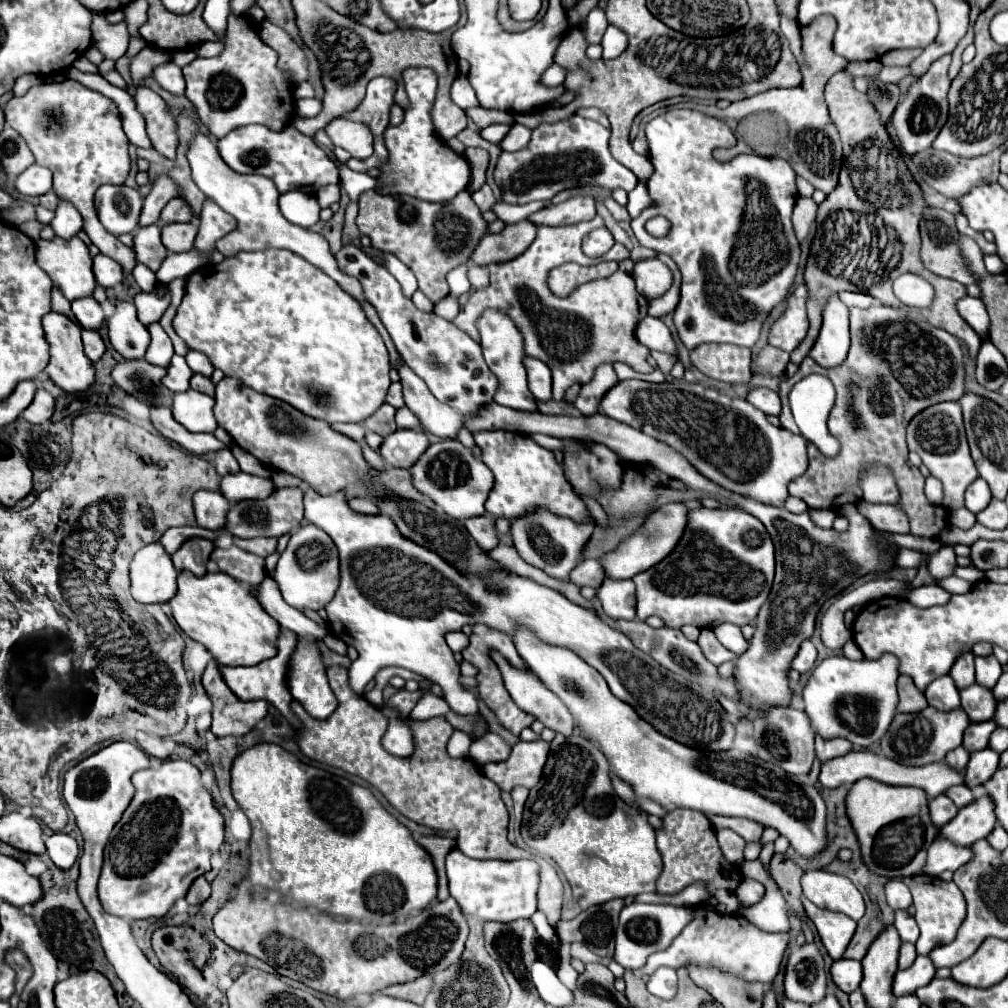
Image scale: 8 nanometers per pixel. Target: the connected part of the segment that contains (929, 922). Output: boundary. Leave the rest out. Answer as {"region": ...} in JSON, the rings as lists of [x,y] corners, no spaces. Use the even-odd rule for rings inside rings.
{"region":[[[914,875],[914,877],[906,879],[906,885],[914,897],[916,921],[920,927],[920,939],[916,941],[918,955],[928,955],[934,947],[944,945],[944,943],[952,943],[958,927],[962,925],[962,921],[966,917],[964,895],[956,887],[956,883],[954,881],[946,883],[938,877],[930,877],[930,875]]]}

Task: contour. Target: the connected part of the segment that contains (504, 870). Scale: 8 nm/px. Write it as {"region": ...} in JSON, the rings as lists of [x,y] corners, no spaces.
{"region":[[[452,849],[446,857],[446,873],[450,881],[450,895],[458,901],[466,917],[482,921],[514,921],[522,917],[528,919],[536,911],[540,865],[534,859],[478,861],[466,857],[460,849]]]}

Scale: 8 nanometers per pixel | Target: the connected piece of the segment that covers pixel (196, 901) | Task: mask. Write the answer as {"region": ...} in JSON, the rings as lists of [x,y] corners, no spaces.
{"region":[[[198,877],[192,885],[190,885],[190,891],[186,895],[186,901],[190,905],[200,905],[204,903],[206,899],[210,897],[210,883],[204,879],[204,877]]]}

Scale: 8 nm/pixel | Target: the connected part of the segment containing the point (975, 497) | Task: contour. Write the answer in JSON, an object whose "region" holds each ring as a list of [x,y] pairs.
{"region":[[[978,477],[974,483],[968,485],[968,489],[966,489],[966,507],[972,513],[980,513],[982,509],[986,509],[990,499],[992,499],[992,495],[990,495],[988,483],[984,479]]]}

